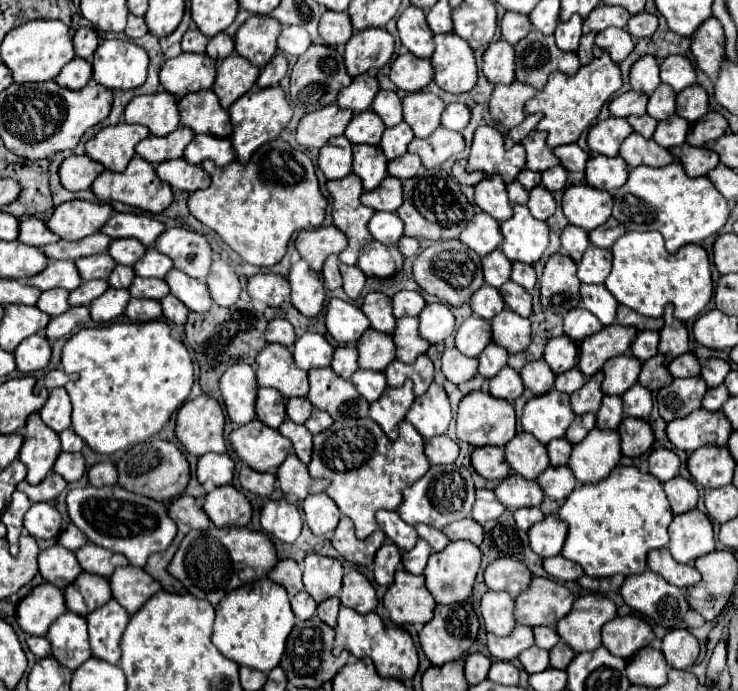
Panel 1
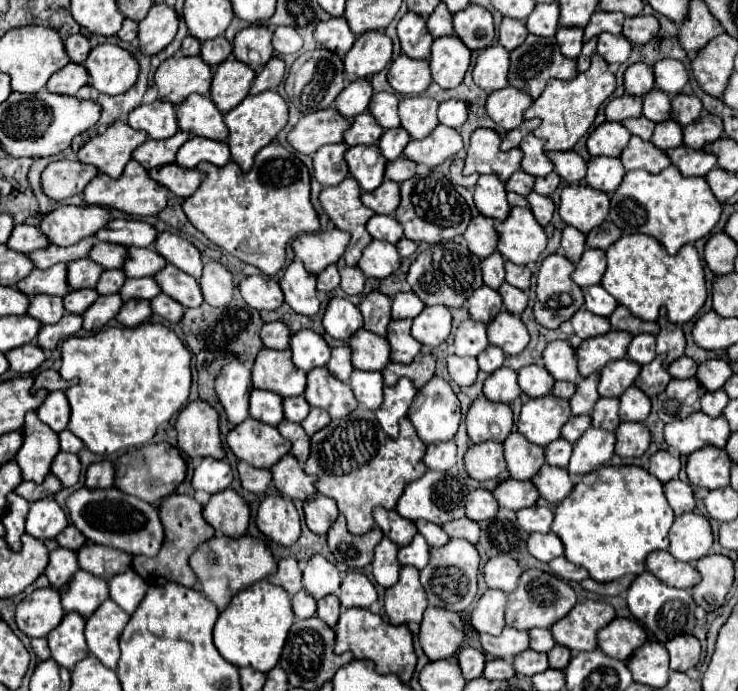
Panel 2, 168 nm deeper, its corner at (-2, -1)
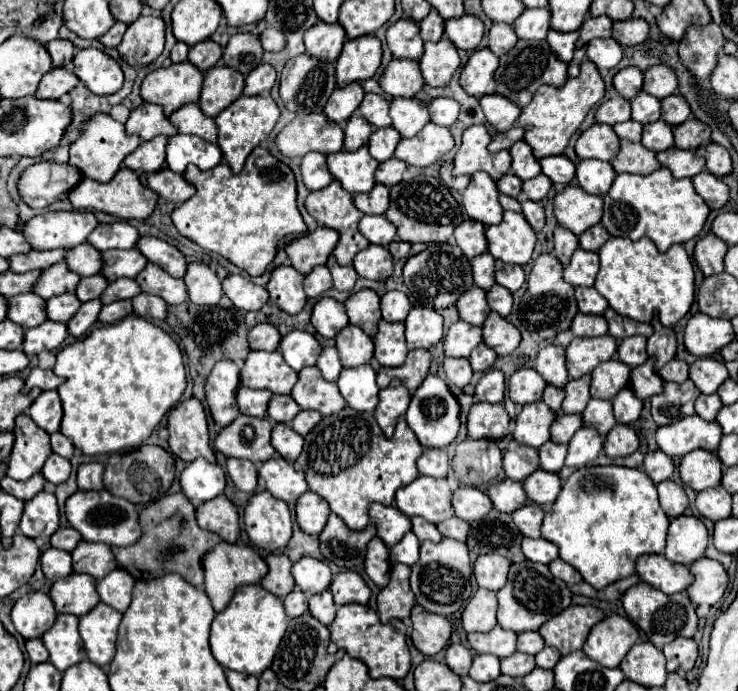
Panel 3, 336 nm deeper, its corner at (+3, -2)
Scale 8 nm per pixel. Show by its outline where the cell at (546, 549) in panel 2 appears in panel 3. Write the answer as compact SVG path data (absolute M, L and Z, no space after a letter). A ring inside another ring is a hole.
M524 537L522 541L522 553L530 559L530 561L536 561L536 563L544 563L548 565L552 559L558 557L558 547L546 539L528 539Z

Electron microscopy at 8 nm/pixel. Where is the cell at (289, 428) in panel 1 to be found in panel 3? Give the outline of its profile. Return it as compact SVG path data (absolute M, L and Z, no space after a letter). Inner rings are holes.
M276 423L272 429L272 447L288 461L294 463L302 451L302 443L304 439L290 429L290 425L284 423Z

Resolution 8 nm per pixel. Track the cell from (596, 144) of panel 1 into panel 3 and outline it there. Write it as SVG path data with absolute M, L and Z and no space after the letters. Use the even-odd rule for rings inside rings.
M594 123L590 129L586 129L578 141L576 141L576 155L580 159L608 159L612 161L618 155L620 139L612 131L610 125ZM606 155L606 157L602 157Z

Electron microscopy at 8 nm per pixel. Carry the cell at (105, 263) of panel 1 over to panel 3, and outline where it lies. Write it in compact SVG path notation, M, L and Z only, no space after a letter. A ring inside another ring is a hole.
M60 261L60 263L56 263L56 265L52 265L40 273L32 291L36 295L40 295L42 299L50 299L54 295L74 293L78 281L80 281L80 277L72 275L72 271L68 271L66 263Z

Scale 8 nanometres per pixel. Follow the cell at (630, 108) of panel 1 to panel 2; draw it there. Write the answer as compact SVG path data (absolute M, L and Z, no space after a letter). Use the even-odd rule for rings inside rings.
M629 94L621 98L613 98L605 108L607 120L617 120L617 122L641 116L641 112L643 112L643 98L629 96Z

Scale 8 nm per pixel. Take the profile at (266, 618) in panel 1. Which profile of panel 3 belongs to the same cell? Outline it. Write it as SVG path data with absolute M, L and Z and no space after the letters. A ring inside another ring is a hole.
M242 585L236 589L230 605L216 613L210 629L210 649L214 659L232 671L266 671L276 655L276 649L286 633L288 615L282 599L256 585Z

